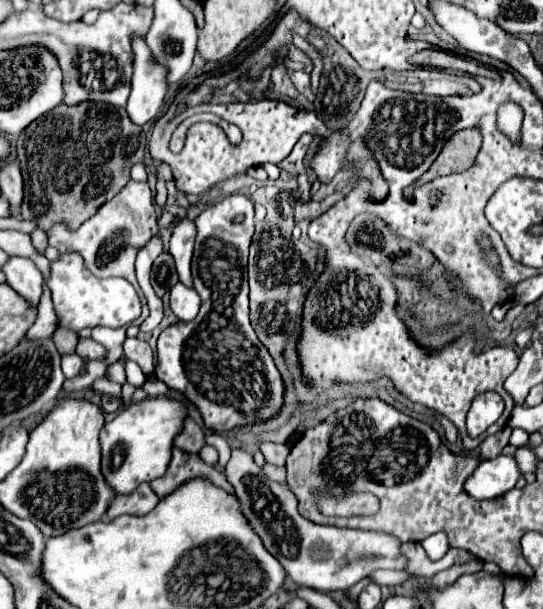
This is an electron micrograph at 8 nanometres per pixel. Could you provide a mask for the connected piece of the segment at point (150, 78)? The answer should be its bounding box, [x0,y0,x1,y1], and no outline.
[126,40,168,124]

